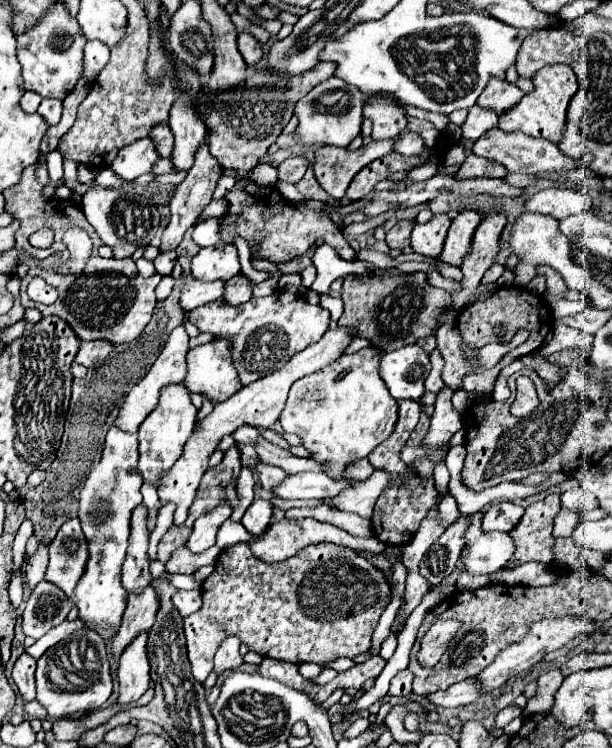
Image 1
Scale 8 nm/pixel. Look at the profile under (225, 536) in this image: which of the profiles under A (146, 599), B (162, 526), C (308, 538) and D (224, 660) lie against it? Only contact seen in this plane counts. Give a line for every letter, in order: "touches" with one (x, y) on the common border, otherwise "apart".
A: apart
B: apart
C: touches (259, 538)
D: apart

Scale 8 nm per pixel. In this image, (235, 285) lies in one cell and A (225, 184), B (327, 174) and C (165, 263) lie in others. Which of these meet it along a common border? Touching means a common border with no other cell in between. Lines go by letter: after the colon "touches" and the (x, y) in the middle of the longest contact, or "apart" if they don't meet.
A: apart
B: apart
C: apart

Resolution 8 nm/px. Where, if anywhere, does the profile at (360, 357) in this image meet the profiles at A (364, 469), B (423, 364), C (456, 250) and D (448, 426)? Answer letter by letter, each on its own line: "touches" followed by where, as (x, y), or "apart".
A: touches (352, 462)
B: touches (383, 379)
C: apart
D: apart

